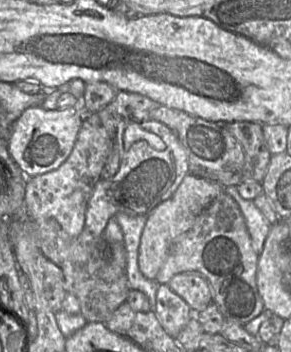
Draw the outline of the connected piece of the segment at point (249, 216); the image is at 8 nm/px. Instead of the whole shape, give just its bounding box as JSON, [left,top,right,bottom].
[225,187,273,254]

